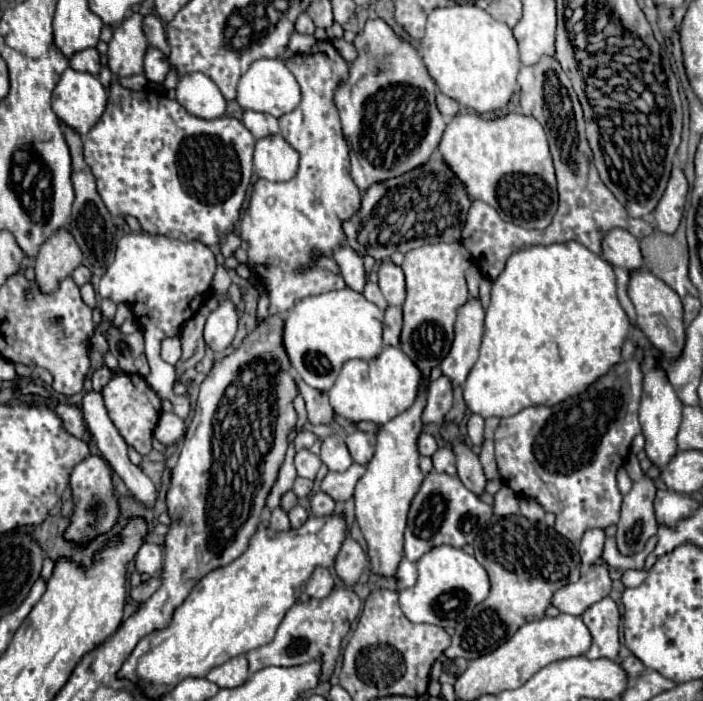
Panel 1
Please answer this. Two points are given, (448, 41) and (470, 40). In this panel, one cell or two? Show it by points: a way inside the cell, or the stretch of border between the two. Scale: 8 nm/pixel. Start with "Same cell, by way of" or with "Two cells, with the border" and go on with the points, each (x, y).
Same cell, by way of (459, 47)

